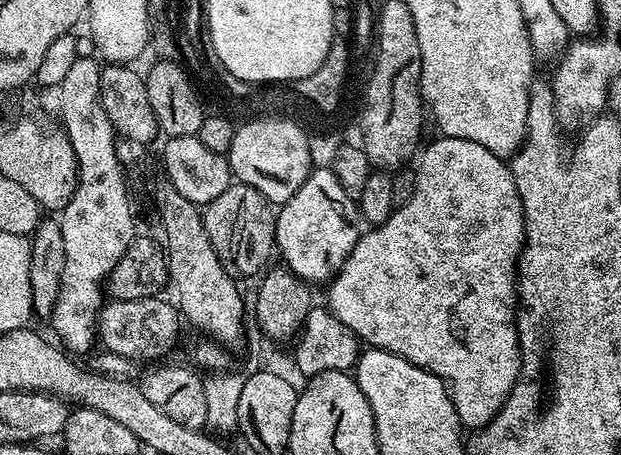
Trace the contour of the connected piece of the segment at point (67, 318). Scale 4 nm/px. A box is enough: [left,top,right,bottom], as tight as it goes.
[49,56,137,354]

